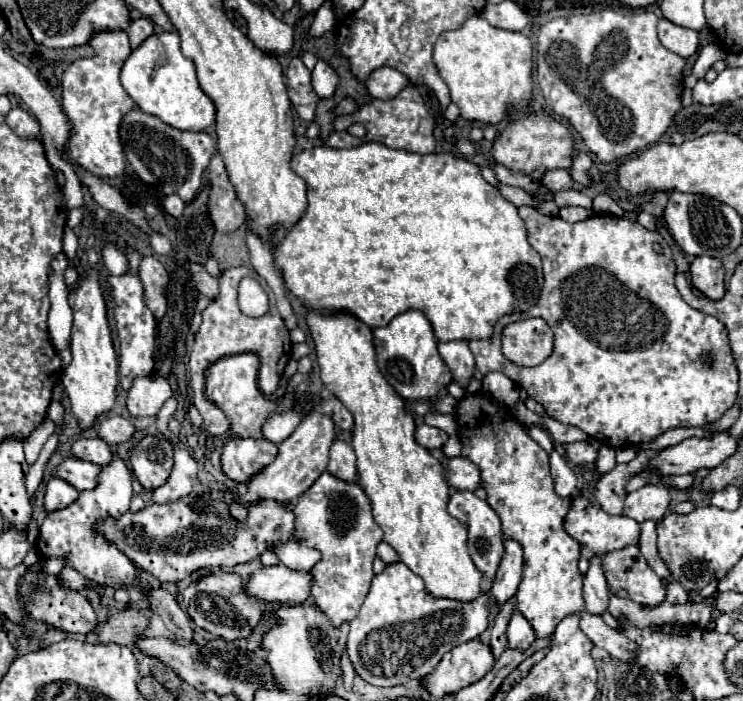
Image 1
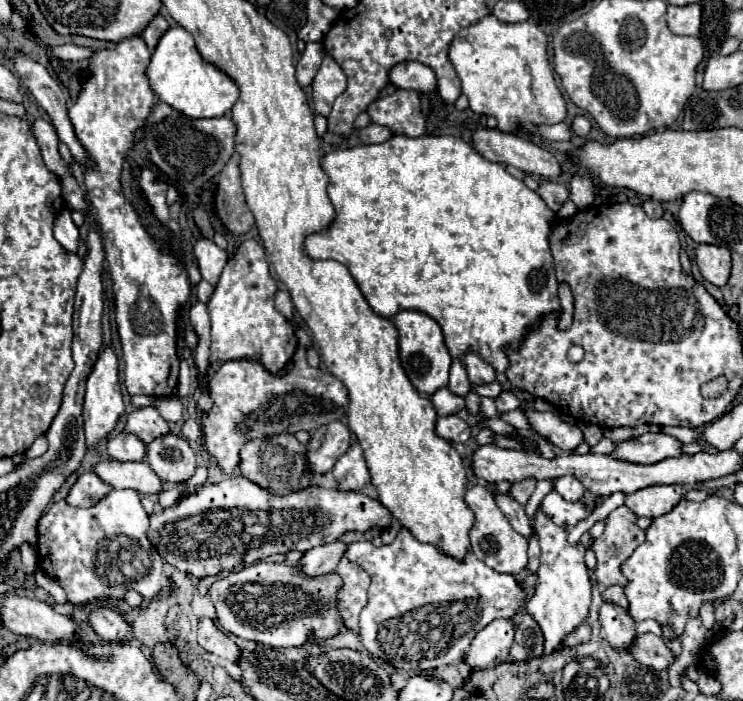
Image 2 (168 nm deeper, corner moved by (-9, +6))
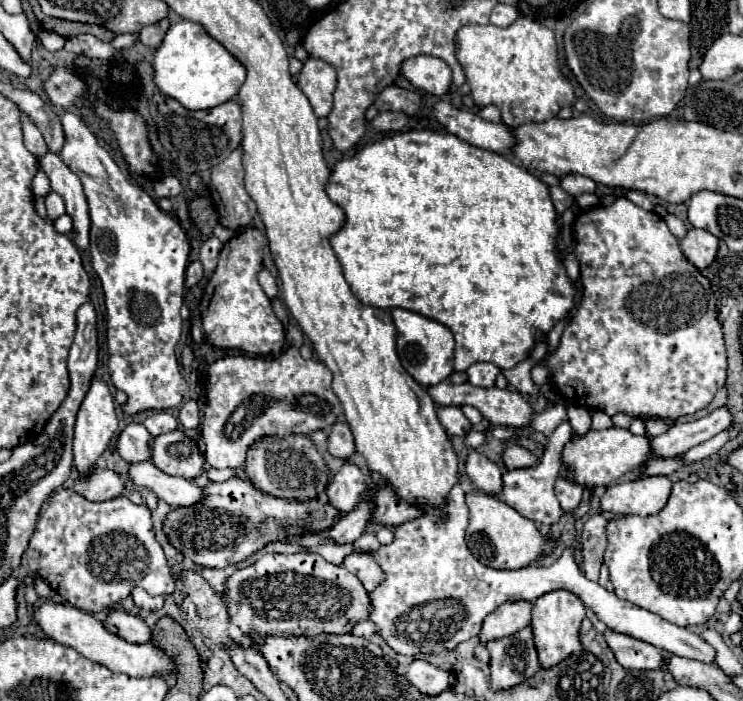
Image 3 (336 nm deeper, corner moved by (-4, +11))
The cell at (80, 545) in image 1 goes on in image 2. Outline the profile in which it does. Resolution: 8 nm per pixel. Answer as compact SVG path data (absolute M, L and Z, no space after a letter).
M112 489L96 505L82 509L72 507L66 501L56 501L38 521L38 567L50 575L68 595L74 605L86 605L94 599L122 599L128 589L136 589L142 597L154 599L166 587L164 561L146 537L148 513L140 505L140 495L134 489Z

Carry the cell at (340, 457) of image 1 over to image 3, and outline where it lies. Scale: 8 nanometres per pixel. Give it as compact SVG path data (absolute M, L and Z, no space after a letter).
M347 462L333 476L333 480L327 486L329 504L341 516L347 516L347 512L351 512L359 504L363 490L365 490L365 476L363 476L363 472L359 470L359 466Z

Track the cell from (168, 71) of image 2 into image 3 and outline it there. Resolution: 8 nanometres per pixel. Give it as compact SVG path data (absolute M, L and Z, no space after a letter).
M189 20L171 24L163 44L157 48L153 68L161 94L179 100L187 110L207 110L231 100L247 74L245 66L221 42L209 36L201 24Z

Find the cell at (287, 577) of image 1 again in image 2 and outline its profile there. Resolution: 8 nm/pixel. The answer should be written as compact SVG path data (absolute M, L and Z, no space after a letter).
M340 541L328 543L328 545L320 545L314 547L310 551L306 551L300 559L300 567L304 569L306 577L320 577L326 573L332 573L338 565L338 561L342 559L346 545Z

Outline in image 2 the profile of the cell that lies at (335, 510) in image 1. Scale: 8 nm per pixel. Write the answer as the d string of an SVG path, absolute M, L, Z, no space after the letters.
M346 557L340 559L334 573L342 577L342 587L336 595L336 609L344 625L352 631L358 631L358 615L368 603L370 577L360 565L348 561Z

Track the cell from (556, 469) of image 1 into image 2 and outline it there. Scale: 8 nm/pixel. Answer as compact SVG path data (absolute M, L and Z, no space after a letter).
M560 477L554 483L554 489L566 499L566 501L580 501L584 497L584 485L576 481L576 477Z

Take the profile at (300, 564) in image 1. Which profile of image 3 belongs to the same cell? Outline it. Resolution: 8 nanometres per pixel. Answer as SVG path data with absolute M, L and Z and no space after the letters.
M455 484L443 506L431 508L423 516L397 526L395 540L371 554L385 572L385 582L369 594L373 604L371 622L375 622L379 634L395 652L417 656L453 650L459 642L479 636L483 620L499 604L513 600L535 602L547 592L569 590L579 596L609 630L633 636L681 658L715 664L715 648L697 632L671 624L627 600L619 600L615 592L587 580L573 560L573 548L567 548L563 556L547 568L535 564L519 570L495 570L483 566L465 544L467 520L469 510L465 504L465 492Z

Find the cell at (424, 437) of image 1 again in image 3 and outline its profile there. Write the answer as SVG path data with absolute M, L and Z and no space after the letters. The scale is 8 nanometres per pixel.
M447 406L447 408L437 408L437 418L443 424L443 428L451 436L465 436L471 430L471 422L465 418L459 406Z

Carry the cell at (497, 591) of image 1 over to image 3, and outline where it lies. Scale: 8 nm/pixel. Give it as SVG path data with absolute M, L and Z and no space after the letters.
M471 450L467 456L467 462L465 462L465 472L471 478L471 482L485 494L491 494L491 492L495 494L501 490L503 468L499 464L491 462L485 454Z

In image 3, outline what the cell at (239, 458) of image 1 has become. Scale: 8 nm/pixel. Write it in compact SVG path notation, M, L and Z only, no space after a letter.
M295 434L287 438L263 438L255 442L245 460L245 474L257 490L285 500L313 500L323 494L329 484L329 468L315 444L309 440L309 436Z

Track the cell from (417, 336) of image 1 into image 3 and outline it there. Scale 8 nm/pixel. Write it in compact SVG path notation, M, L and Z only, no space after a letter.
M393 308L391 316L397 326L397 352L399 352L403 368L421 386L435 386L435 384L447 380L449 374L453 372L453 352L455 352L453 332L447 326L443 326L435 320L429 320L417 312L411 312L411 310Z

